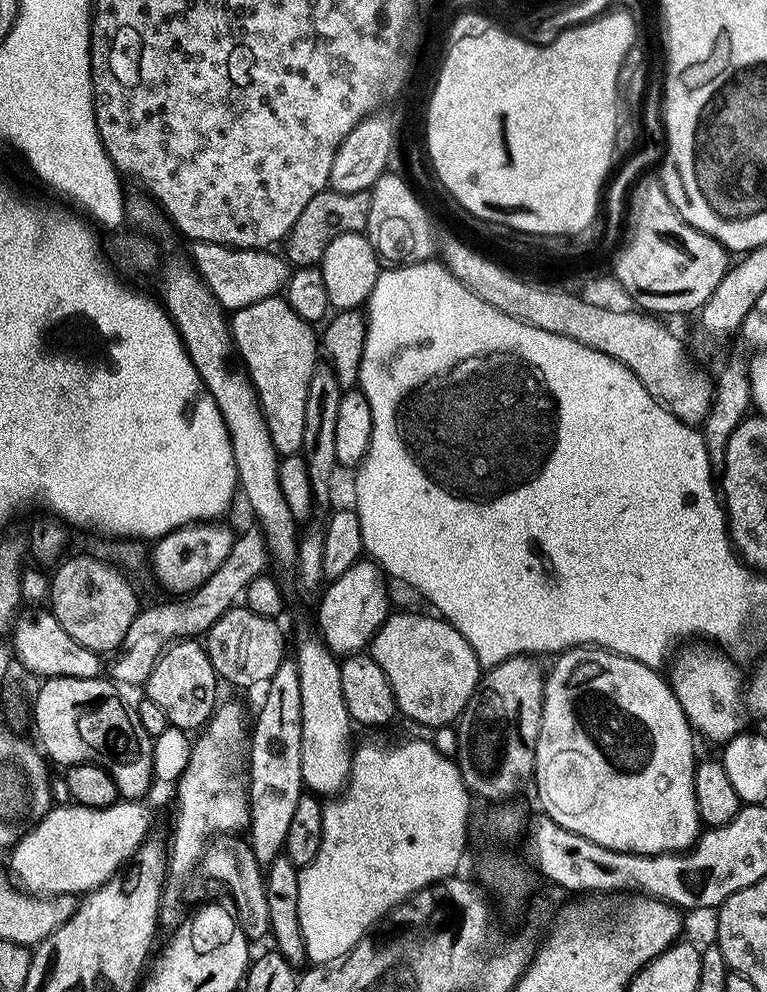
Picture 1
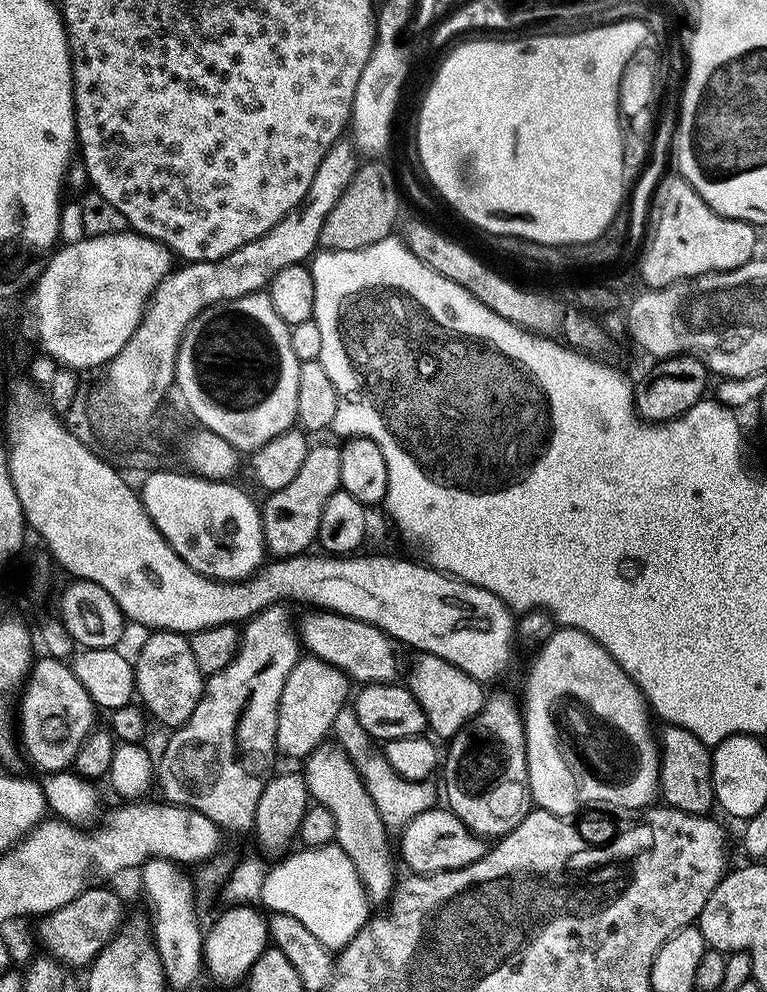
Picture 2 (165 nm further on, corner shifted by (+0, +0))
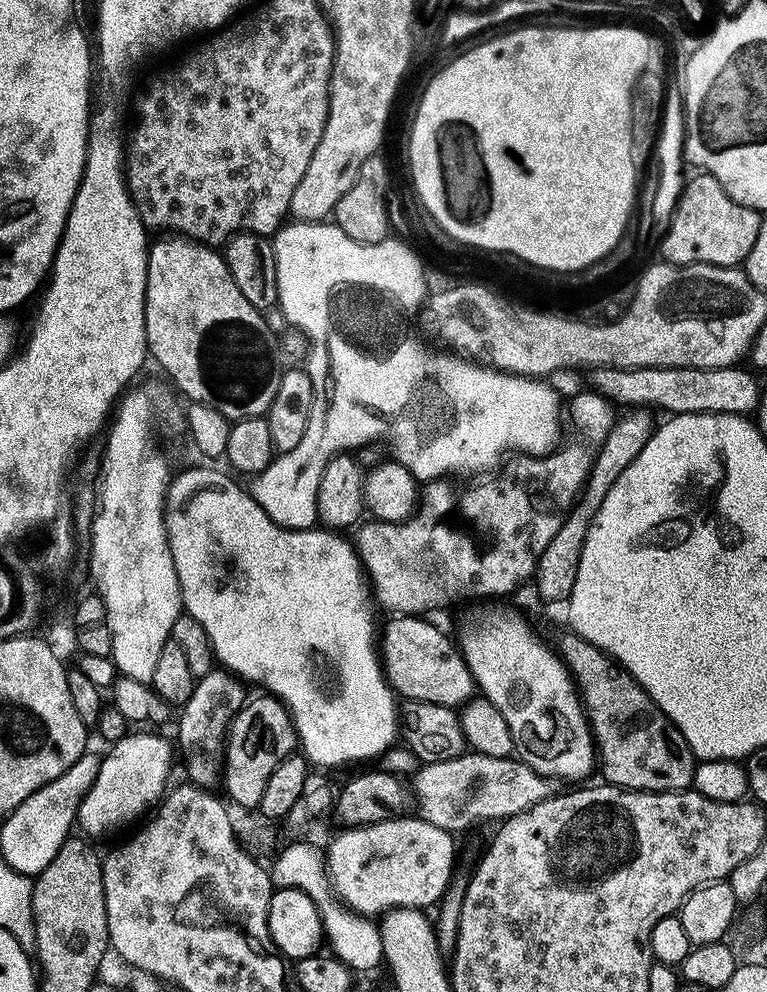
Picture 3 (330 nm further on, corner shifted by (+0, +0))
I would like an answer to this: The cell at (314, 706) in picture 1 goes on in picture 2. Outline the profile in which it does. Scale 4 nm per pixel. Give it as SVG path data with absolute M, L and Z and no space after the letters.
M321 746L303 761L302 775L308 787L309 797L334 816L335 844L354 862L364 893L373 905L389 899L398 876L392 873L392 856L388 850L387 829L378 810L366 790L355 764L339 747Z

